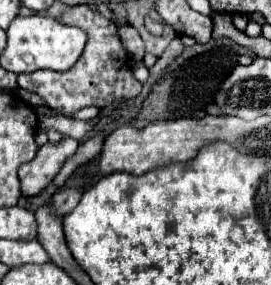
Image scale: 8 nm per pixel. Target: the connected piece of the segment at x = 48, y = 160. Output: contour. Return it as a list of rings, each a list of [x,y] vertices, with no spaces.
[[[64,136],[60,142],[52,144],[46,142],[42,148],[38,148],[34,160],[20,166],[20,182],[22,182],[22,194],[34,196],[40,190],[44,190],[54,176],[60,172],[62,164],[76,152],[78,142],[70,136]]]

